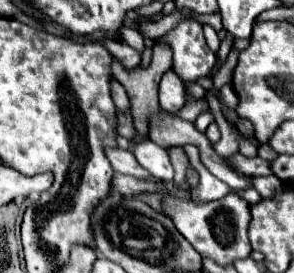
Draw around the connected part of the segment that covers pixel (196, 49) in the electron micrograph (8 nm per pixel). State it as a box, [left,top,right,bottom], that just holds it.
[162,19,216,83]

